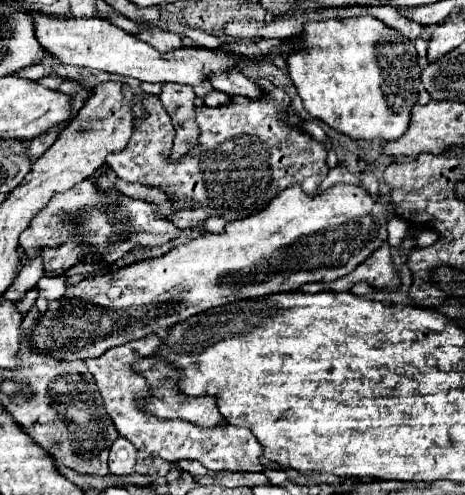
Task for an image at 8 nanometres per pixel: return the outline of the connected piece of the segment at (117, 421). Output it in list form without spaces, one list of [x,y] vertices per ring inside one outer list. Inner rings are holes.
[[[148,335],[138,341],[130,341],[118,347],[108,349],[104,355],[96,359],[86,359],[88,371],[94,375],[98,389],[102,393],[106,411],[110,413],[118,433],[122,437],[128,437],[138,451],[162,457],[164,461],[178,461],[178,459],[196,459],[210,471],[264,471],[262,455],[264,447],[258,443],[254,433],[246,427],[234,427],[228,423],[202,429],[194,423],[186,423],[180,419],[158,419],[152,413],[146,413],[138,407],[138,401],[150,399],[150,387],[146,379],[132,369],[132,363],[154,357],[158,349],[162,347],[164,337],[162,335]]]

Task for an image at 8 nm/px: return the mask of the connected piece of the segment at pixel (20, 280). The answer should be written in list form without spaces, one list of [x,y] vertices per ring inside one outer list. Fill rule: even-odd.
[[[36,255],[34,259],[28,259],[26,263],[22,263],[14,283],[4,291],[2,297],[14,303],[20,301],[40,281],[40,277],[42,277],[42,257]]]

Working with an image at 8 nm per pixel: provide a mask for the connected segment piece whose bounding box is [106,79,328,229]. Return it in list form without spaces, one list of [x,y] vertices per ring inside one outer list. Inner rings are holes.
[[[258,79],[256,83],[266,89],[266,97],[258,101],[232,97],[226,107],[212,109],[202,105],[196,109],[200,143],[178,163],[168,161],[174,139],[172,121],[160,99],[156,95],[146,95],[144,109],[148,115],[138,119],[138,125],[134,125],[134,133],[126,149],[106,157],[106,165],[110,165],[124,181],[154,185],[166,191],[176,209],[176,215],[170,217],[170,221],[182,229],[210,217],[236,221],[256,215],[278,193],[292,185],[300,185],[306,195],[316,195],[318,185],[328,175],[326,147],[304,131],[286,129],[276,111],[280,105],[278,99],[288,99],[288,95],[268,79]]]

